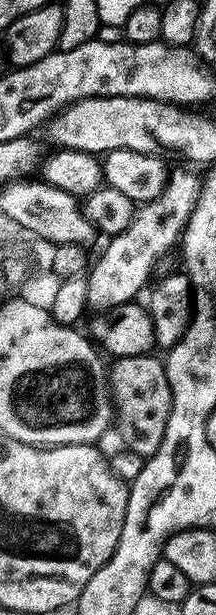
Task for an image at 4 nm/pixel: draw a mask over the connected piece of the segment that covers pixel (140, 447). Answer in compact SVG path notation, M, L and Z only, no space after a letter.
M153 356L116 358L117 370L114 373L112 370L109 377L115 406L115 425L116 428L121 428L124 448L144 459L159 451L173 406L171 383L167 379L164 360L160 356Z

